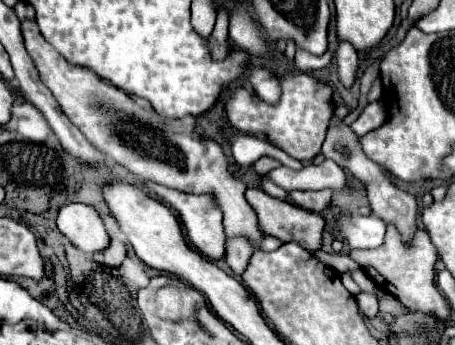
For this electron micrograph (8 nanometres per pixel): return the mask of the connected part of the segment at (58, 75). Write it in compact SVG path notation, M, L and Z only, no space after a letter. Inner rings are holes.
M31 19L21 21L21 33L25 39L25 49L39 69L41 81L51 89L63 113L73 125L79 127L91 145L141 179L149 179L185 193L215 193L225 215L223 225L227 237L245 235L253 241L253 245L263 237L257 227L257 215L245 199L243 181L229 175L227 159L221 147L217 143L203 143L203 137L195 133L195 117L173 119L169 123L151 107L147 99L123 93L111 81L101 79L95 71L83 65L71 65L43 39L37 23Z

